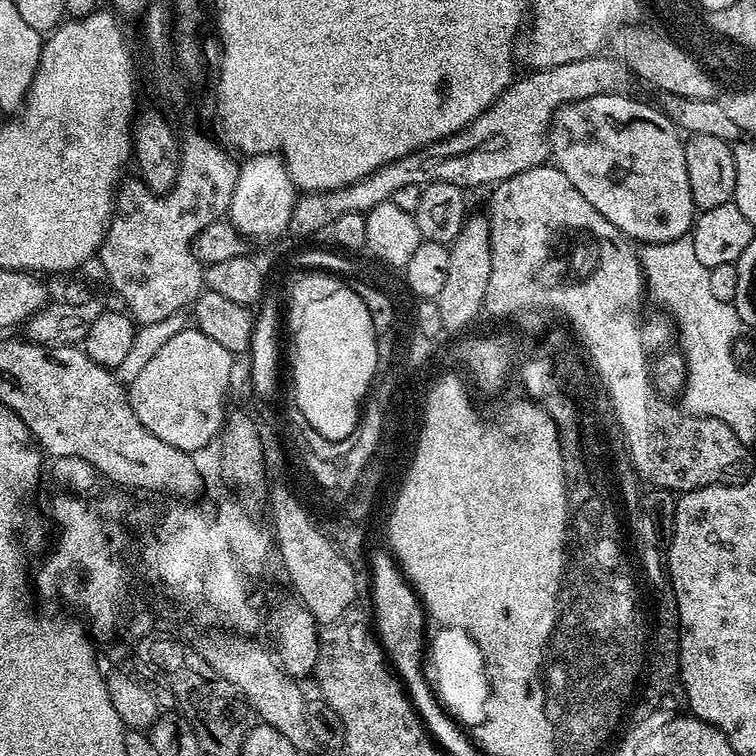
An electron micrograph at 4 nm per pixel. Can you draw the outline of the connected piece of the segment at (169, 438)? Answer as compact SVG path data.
M184 327L151 358L138 378L127 385L128 401L134 414L138 414L138 422L142 422L154 438L162 438L162 442L170 442L170 446L178 446L178 450L196 454L215 436L217 439L225 427L224 399L230 396L228 383L233 357L226 346L214 342L214 338L206 338L199 328Z

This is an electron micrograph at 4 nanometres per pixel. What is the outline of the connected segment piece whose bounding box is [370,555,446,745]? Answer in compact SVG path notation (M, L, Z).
M384 555L376 556L371 572L370 601L376 611L374 619L374 631L390 661L391 667L398 673L411 701L424 721L428 735L436 741L437 745L446 742L446 720L436 712L434 698L436 693L426 682L422 665L424 662L424 650L422 638L424 637L424 609L420 597L416 595L416 589L408 583L408 577L400 570L399 564L393 557Z

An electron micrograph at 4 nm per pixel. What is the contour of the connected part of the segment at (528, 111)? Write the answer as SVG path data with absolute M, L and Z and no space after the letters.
M597 54L578 62L566 62L566 66L529 71L529 76L524 76L521 80L520 77L513 79L512 85L486 111L478 114L455 136L427 144L345 188L301 195L293 210L291 227L300 232L327 229L332 220L338 218L338 214L367 214L374 206L390 200L402 186L450 182L459 188L471 190L480 188L483 184L495 186L506 178L514 178L514 174L541 167L550 156L549 128L552 115L560 107L592 95L624 94L629 91L627 88L634 82L632 72L623 60L604 55Z

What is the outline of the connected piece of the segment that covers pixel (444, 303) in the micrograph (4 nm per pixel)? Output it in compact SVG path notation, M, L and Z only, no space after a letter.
M469 215L464 221L458 238L454 238L448 249L450 254L450 266L448 277L437 294L439 301L438 314L441 316L442 324L459 327L468 320L469 316L476 310L476 306L482 306L490 295L488 283L490 282L490 226L487 215Z

